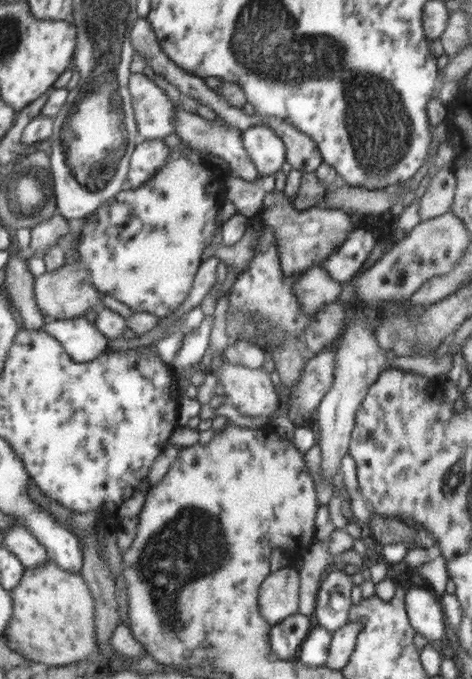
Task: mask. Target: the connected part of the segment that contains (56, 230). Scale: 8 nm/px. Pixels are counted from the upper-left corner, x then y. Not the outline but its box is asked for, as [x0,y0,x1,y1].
[22,213,71,260]

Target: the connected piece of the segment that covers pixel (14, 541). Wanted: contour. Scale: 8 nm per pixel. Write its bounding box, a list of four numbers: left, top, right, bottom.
[3,525,49,569]

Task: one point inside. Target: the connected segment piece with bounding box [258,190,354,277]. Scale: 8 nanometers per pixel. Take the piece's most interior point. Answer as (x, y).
(305, 239)

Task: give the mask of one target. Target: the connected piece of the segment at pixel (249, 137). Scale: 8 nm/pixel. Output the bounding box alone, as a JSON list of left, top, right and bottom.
[240,124,285,178]

